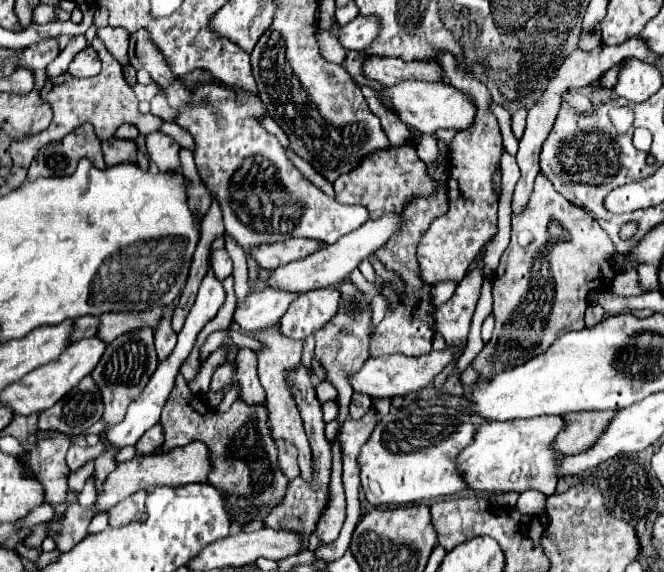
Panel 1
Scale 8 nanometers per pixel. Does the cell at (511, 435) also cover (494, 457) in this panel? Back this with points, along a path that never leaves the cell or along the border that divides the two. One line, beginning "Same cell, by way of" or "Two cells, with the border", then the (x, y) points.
Same cell, by way of (505, 446)

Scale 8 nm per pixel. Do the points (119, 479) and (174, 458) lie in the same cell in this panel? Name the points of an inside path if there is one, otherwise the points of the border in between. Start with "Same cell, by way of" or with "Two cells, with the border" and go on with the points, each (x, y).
Same cell, by way of (147, 474)

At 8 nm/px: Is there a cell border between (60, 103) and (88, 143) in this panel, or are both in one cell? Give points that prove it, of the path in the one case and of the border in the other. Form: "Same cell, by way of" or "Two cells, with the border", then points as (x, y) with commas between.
Two cells, with the border (27, 169), (42, 148), (54, 142), (59, 142), (71, 131), (85, 123), (90, 123), (90, 126), (94, 127), (95, 135), (100, 140)

